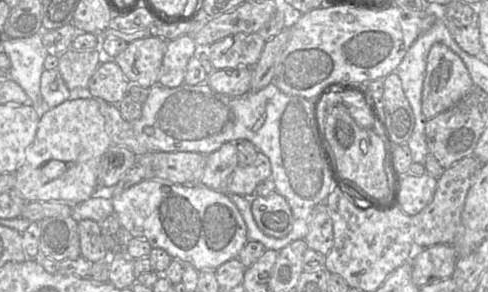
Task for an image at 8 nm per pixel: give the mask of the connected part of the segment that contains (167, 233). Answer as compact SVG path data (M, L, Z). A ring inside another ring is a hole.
M144 179L111 199L113 213L128 231L128 240L129 237L143 239L152 248L161 248L172 258L184 264L191 264L198 271L216 271L225 262L238 258L238 254L248 242L247 226L229 195L202 184L178 184L164 179Z

